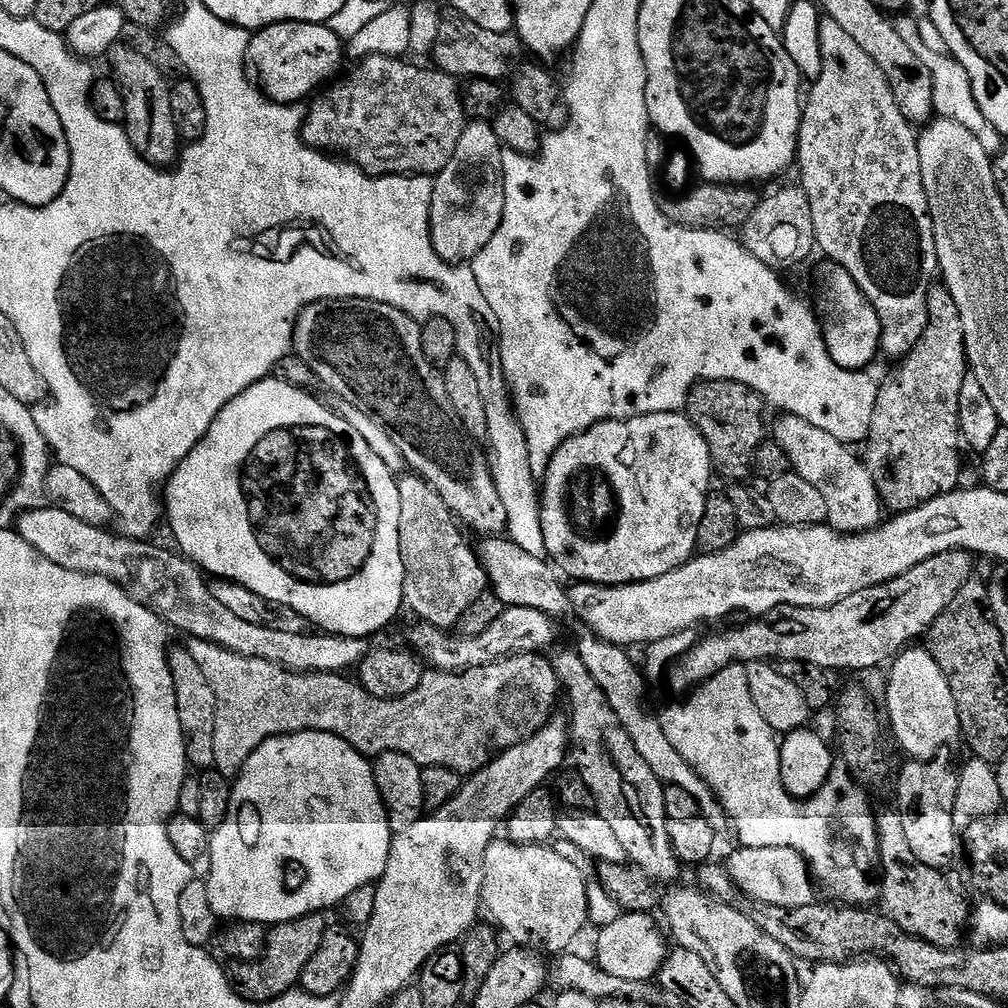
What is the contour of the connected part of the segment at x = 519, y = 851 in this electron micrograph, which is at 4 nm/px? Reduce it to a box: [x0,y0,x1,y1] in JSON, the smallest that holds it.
[480,838,588,954]

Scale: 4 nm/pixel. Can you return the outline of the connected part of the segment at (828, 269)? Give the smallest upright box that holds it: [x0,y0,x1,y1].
[814,263,879,372]

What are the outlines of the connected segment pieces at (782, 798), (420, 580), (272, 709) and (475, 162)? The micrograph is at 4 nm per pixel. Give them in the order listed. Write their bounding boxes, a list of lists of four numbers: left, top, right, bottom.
[[658,664,880,906],[398,474,486,630],[186,639,562,778],[430,120,506,266]]

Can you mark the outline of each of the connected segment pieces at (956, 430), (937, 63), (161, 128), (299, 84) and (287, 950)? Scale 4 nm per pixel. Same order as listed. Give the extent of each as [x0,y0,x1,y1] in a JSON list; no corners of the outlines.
[[862,282,970,514],[895,15,1004,157],[110,42,182,166],[250,20,345,106],[226,915,326,1006]]

